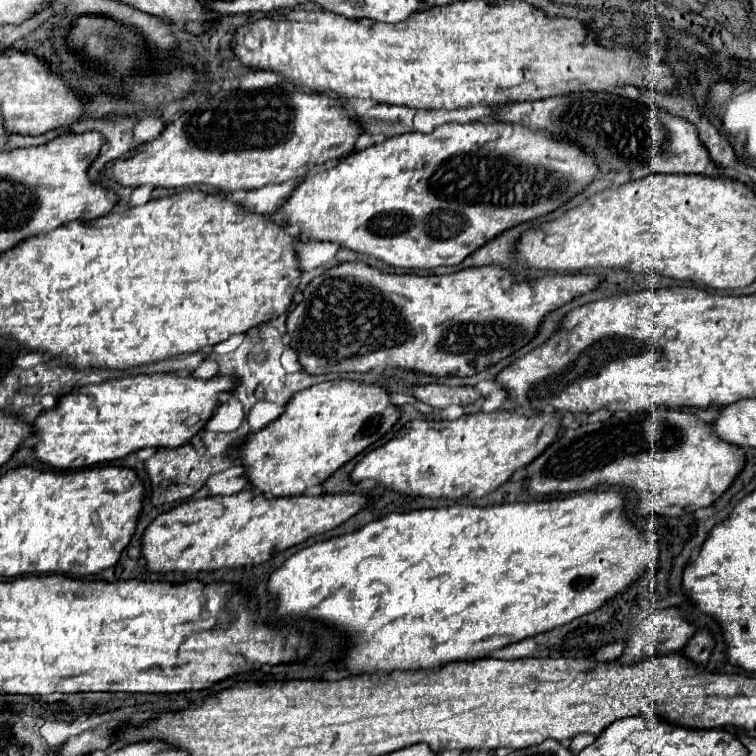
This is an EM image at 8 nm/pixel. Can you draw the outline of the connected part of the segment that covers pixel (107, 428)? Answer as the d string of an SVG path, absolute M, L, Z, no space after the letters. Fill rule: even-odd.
M156 373L156 375L132 375L114 381L102 381L98 385L84 385L74 393L58 399L54 409L44 411L36 421L36 437L40 439L34 447L34 455L56 469L80 469L100 463L110 463L124 459L126 455L140 451L144 447L176 447L190 441L198 431L206 427L216 407L220 405L218 395L230 393L234 389L232 377L218 375L212 379L198 379L192 375L176 373Z

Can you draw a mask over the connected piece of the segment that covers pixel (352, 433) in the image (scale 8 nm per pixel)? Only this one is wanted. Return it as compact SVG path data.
M350 379L324 381L296 393L286 405L282 417L278 417L258 433L252 433L250 441L236 449L236 457L240 457L242 465L246 465L246 475L258 493L264 493L268 497L302 495L308 487L322 485L334 471L338 471L366 447L384 437L398 423L400 415L400 407L390 401L388 391L378 383L362 383Z

